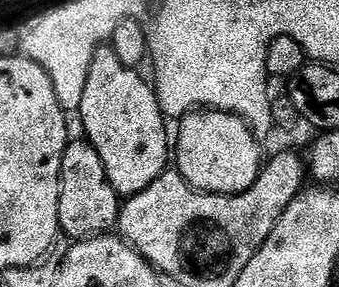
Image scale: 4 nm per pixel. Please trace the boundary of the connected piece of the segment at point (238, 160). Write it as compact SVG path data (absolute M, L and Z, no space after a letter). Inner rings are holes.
M207 110L187 114L181 119L176 134L177 173L189 186L208 194L242 194L264 169L264 157L258 152L259 139L255 138L245 120L222 110Z

